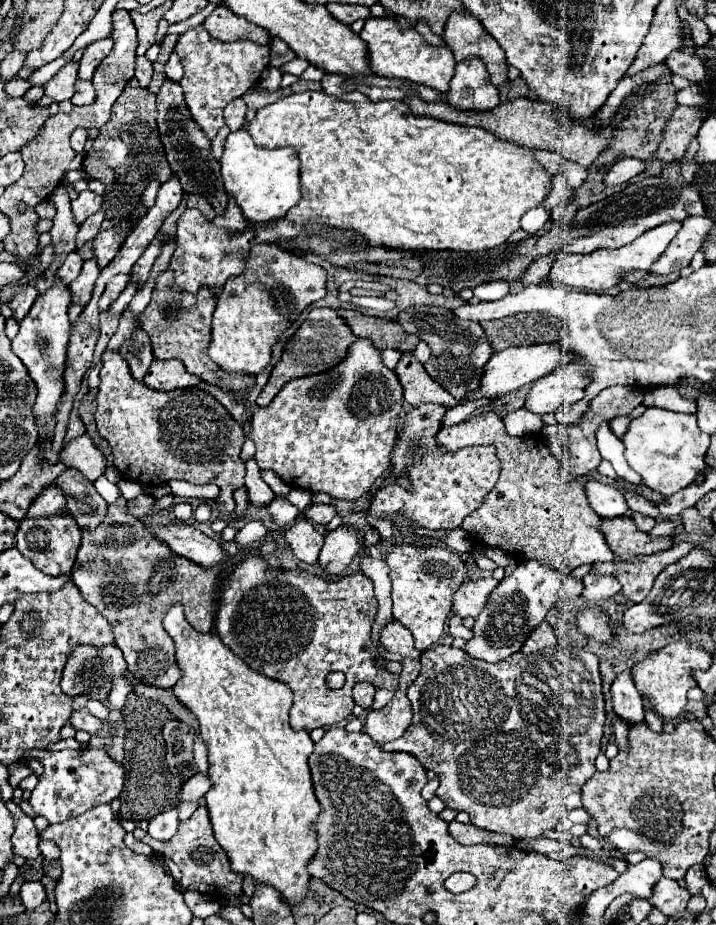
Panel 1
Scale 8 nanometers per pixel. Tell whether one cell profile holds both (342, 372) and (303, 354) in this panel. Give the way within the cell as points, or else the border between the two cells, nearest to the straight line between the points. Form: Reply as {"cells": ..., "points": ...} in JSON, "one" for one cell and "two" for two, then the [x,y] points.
{"cells":"two","points":[[281,387],[294,378],[322,373],[334,367],[338,362],[342,361],[342,358],[345,358],[349,347],[357,341],[357,338]]}

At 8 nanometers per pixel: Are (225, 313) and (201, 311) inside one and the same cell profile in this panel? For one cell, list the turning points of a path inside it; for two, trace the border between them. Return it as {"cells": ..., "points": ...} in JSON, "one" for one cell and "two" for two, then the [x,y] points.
{"cells":"two","points":[[218,293],[216,309],[212,318],[211,342],[208,348],[209,357],[225,371],[255,376]]}

